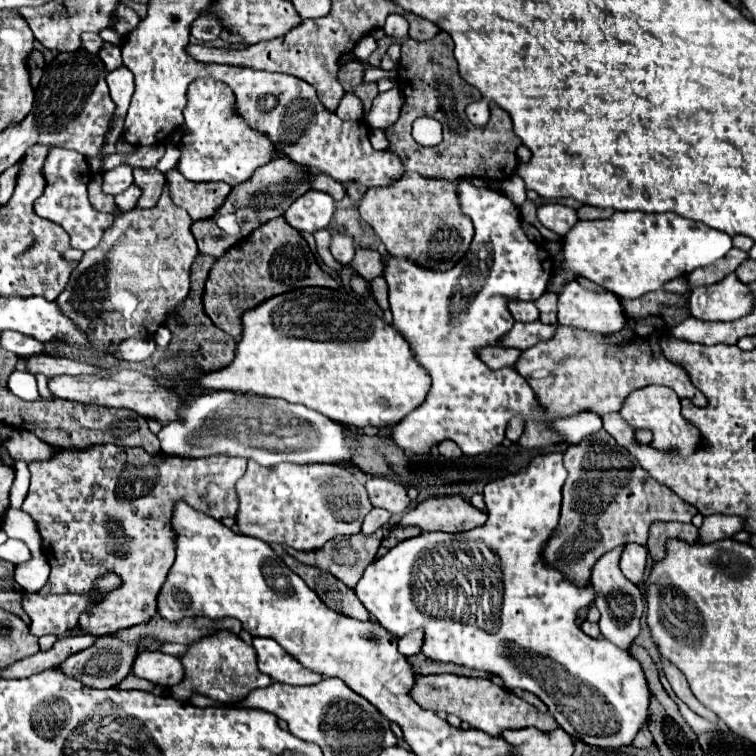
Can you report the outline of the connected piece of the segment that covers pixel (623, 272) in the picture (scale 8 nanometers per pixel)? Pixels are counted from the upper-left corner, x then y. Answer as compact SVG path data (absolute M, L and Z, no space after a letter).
M614 212L608 220L580 220L564 238L562 262L556 264L546 292L558 294L566 282L580 276L616 292L620 298L638 298L696 268L714 264L724 258L730 248L732 238L724 236L724 232L716 232L706 224L672 212Z

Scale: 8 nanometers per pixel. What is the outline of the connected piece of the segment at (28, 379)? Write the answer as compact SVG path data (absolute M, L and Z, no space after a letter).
M14 370L12 376L8 378L8 388L22 400L38 400L40 398L34 374L30 374L30 372Z

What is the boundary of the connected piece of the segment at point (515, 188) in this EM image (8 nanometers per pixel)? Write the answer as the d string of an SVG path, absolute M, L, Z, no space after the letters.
M512 176L512 178L508 178L508 180L504 180L502 184L500 184L500 188L502 188L502 192L514 202L514 204L518 204L518 206L522 206L522 202L526 200L526 188L524 188L524 180L520 178L520 176Z

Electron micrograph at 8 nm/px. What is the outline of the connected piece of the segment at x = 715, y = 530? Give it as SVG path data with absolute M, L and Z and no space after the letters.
M722 514L706 516L702 526L698 528L698 542L710 544L716 540L732 538L736 532L742 530L742 524L744 524L744 520L736 518L736 516L722 516Z

